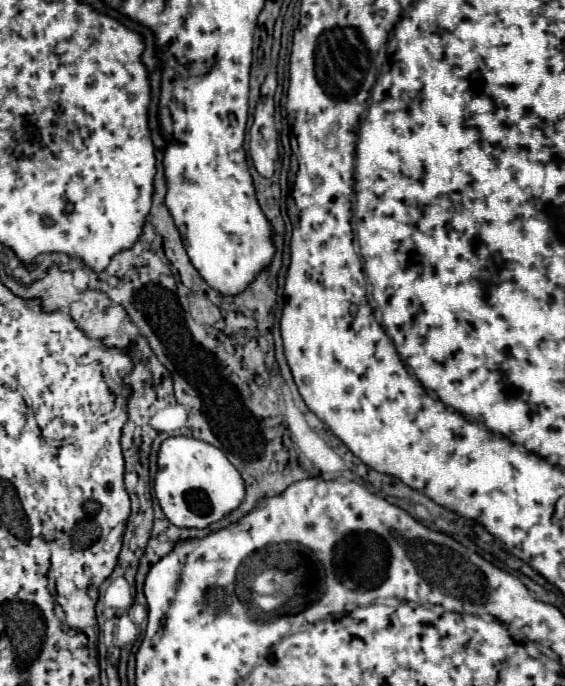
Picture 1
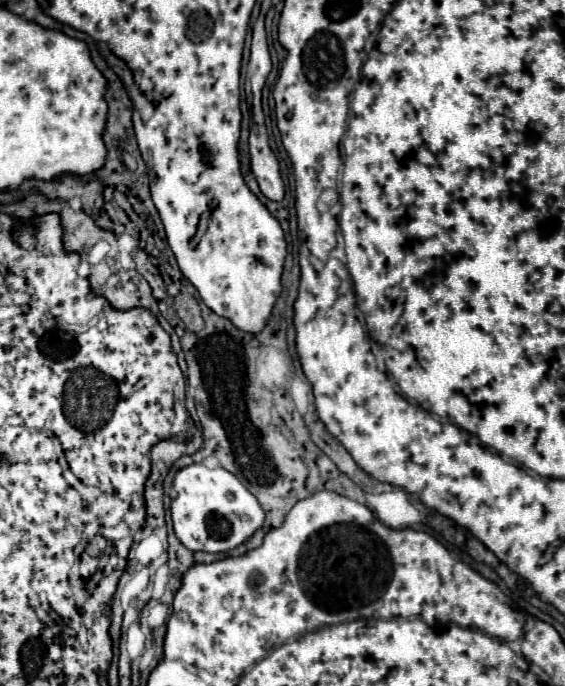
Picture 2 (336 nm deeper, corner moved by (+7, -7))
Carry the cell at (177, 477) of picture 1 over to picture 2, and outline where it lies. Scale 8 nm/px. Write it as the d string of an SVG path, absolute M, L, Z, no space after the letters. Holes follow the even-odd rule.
M203 463L187 465L175 473L173 489L177 491L177 497L171 499L173 529L177 531L177 539L191 551L221 553L235 549L263 525L265 513L259 501L223 467L207 469Z

